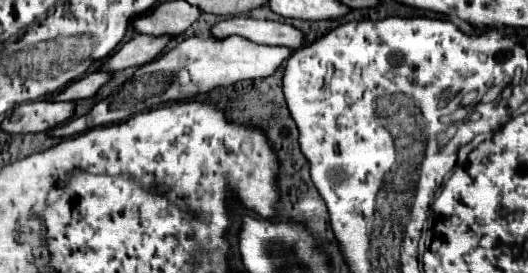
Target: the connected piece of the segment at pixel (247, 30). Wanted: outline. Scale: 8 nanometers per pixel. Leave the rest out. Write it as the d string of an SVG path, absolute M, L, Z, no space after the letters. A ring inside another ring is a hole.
M236 16L224 22L218 22L208 32L216 40L224 40L228 36L242 36L256 44L268 46L286 46L296 50L304 42L304 34L284 22L268 22L268 20L254 20L250 16Z

